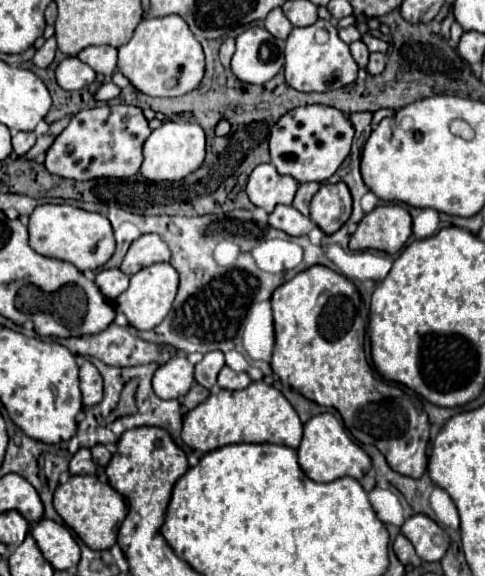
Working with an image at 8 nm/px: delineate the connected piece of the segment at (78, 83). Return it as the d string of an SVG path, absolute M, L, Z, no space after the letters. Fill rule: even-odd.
M67 57L57 65L55 77L63 89L75 91L75 89L83 89L89 83L93 83L95 71L89 65L85 65L79 57Z

